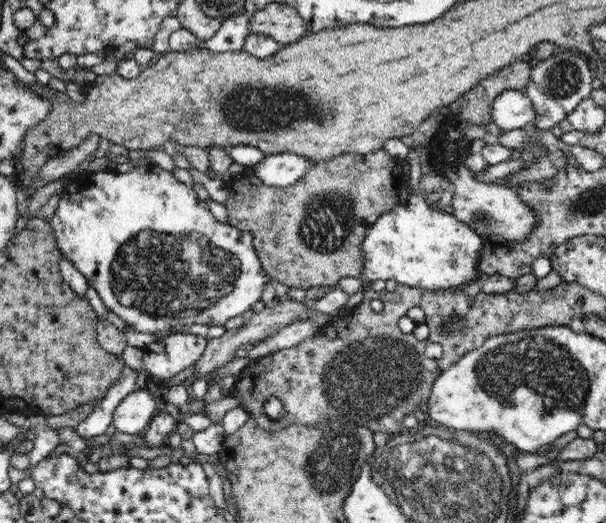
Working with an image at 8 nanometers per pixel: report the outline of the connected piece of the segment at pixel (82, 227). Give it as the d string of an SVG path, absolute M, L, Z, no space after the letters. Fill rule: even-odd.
M148 164L126 174L121 174L117 170L105 170L94 173L83 171L81 175L73 176L65 183L63 191L59 194L58 206L52 214L51 223L57 249L88 279L90 286L94 287L108 311L129 323L129 328L144 334L156 334L191 324L223 326L228 318L234 318L250 310L261 299L265 282L270 280L253 247L251 233L228 224L218 224L208 204L200 199L193 186L181 182L172 173L157 165Z

